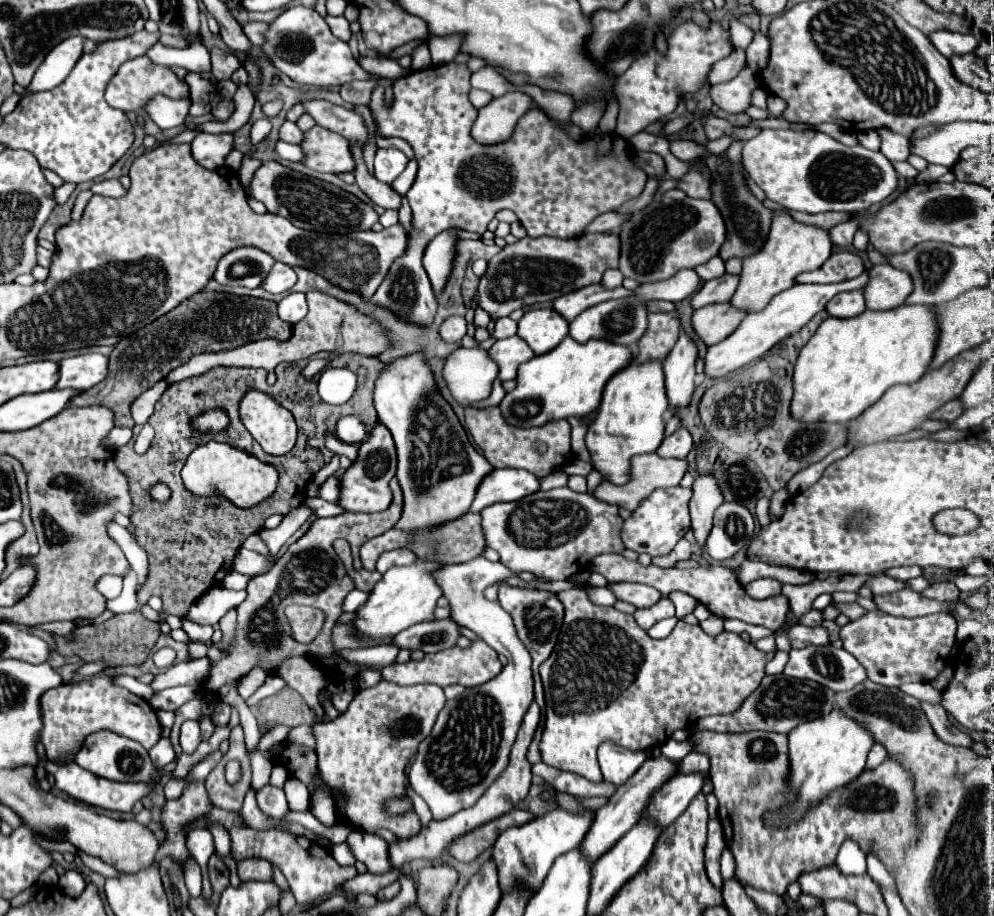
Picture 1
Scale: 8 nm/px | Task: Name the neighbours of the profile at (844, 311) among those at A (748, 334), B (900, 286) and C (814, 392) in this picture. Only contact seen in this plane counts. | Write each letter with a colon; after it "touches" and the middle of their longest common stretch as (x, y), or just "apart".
A: touches (840, 292)
B: touches (864, 298)
C: touches (847, 317)

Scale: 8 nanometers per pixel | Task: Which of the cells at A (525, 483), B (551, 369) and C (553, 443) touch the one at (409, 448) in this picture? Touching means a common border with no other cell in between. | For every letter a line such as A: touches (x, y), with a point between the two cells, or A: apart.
A: touches (477, 489)
B: apart
C: touches (486, 460)

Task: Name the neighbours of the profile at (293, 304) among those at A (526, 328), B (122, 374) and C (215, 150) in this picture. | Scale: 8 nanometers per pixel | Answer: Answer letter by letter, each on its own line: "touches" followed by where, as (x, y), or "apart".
A: apart
B: touches (280, 317)
C: apart

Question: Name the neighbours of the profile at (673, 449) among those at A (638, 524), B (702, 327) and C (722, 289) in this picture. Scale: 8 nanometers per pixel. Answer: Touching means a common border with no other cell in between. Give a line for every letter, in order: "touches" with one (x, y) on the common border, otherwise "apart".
A: apart
B: apart
C: apart

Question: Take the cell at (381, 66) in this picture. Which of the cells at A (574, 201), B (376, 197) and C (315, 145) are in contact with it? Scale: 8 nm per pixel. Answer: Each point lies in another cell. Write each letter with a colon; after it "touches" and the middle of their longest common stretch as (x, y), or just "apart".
A: touches (403, 75)
B: apart
C: apart

